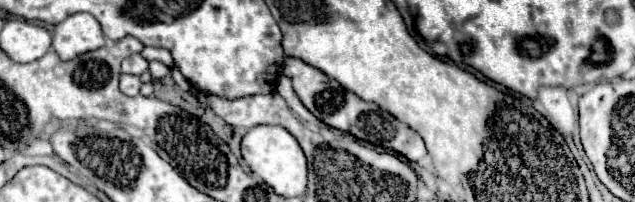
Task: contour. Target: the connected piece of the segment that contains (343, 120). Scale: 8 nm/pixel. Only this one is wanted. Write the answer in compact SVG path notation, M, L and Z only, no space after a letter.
M286 57L284 65L282 65L282 73L286 77L290 77L292 87L296 91L296 95L300 97L300 101L304 103L304 107L312 115L316 115L320 121L324 121L326 125L336 127L336 129L346 131L346 133L352 133L354 137L370 141L374 145L382 145L382 147L394 149L396 153L404 155L408 161L420 161L426 155L426 145L424 145L422 137L414 129L410 129L408 125L404 125L396 117L392 117L390 113L382 111L378 105L362 101L358 95L346 91L344 87L340 87L338 81L330 79L322 71L306 65L300 59Z

